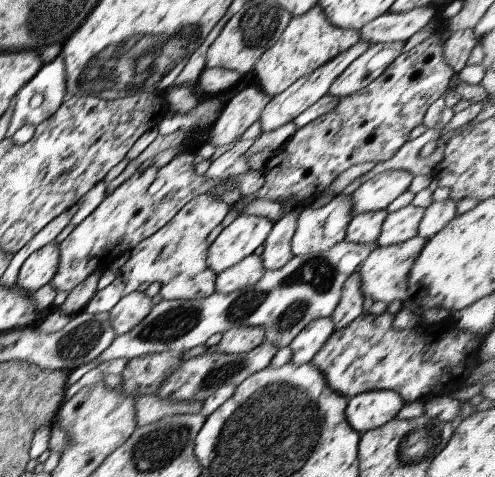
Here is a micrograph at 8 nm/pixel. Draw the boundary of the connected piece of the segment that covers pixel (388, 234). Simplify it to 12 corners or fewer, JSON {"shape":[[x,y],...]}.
{"shape":[[407,205],[388,213],[378,246],[419,232],[425,208]]}

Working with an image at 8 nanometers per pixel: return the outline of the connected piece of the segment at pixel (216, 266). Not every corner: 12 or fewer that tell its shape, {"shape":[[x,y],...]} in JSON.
{"shape":[[242,213],[208,249],[216,273],[258,252],[273,220]]}

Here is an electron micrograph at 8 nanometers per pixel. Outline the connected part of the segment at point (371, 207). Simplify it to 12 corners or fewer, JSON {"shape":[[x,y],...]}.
{"shape":[[404,169],[375,175],[351,194],[353,216],[386,209],[409,190]]}

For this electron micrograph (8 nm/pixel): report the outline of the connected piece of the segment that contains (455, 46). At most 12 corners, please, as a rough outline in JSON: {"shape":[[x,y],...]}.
{"shape":[[473,29],[448,33],[442,58],[465,67],[477,39]]}

